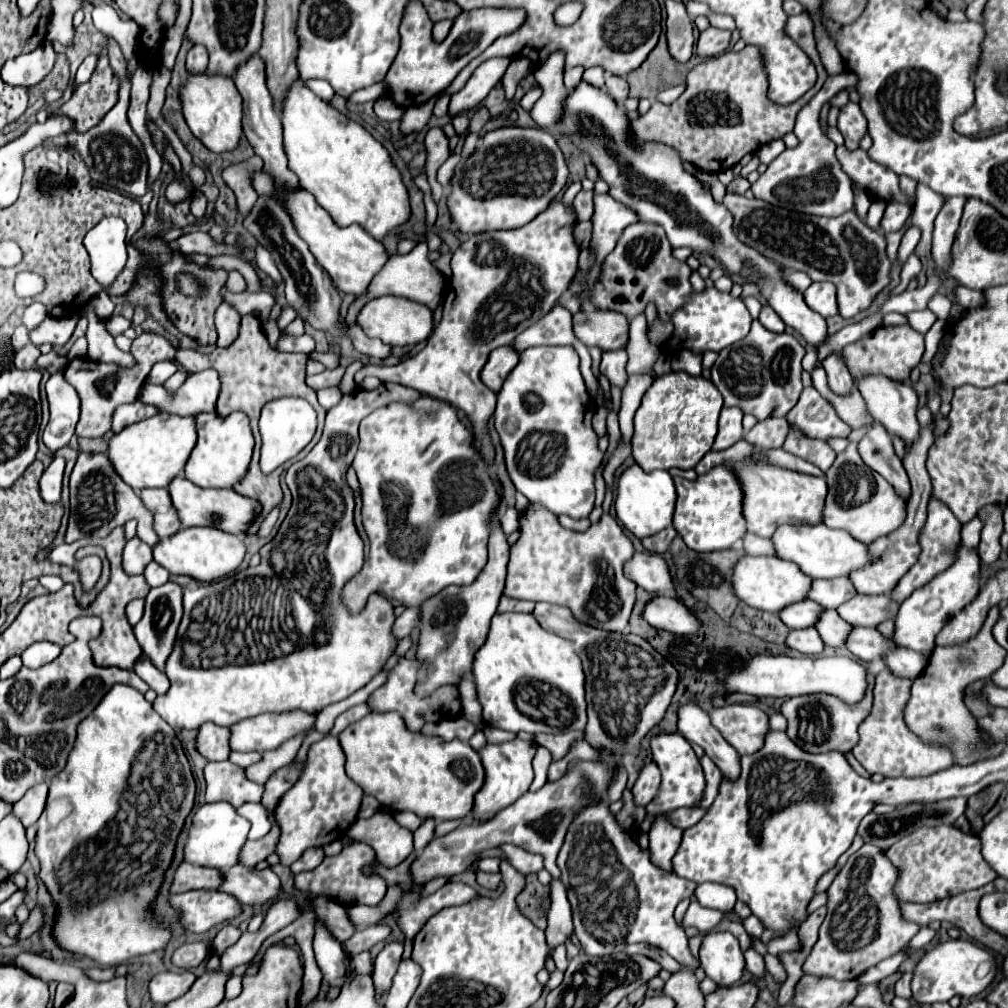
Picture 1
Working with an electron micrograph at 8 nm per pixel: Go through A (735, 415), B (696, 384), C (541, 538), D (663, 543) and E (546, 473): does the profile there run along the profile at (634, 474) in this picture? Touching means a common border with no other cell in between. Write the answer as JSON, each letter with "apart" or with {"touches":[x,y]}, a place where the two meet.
{"A":"apart","B":{"touches":[651,470]},"C":{"touches":[620,524]},"D":{"touches":[657,532]},"E":"apart"}

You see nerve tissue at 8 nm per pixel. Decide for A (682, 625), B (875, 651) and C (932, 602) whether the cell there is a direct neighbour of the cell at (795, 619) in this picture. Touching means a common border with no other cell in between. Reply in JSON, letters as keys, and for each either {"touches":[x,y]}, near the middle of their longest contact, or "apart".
{"A":"apart","B":"apart","C":"apart"}

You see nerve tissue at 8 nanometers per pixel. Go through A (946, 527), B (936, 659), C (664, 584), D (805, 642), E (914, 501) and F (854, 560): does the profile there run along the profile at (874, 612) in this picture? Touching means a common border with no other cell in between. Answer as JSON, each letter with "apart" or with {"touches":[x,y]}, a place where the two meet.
{"A":{"touches":[893,599]},"B":"apart","C":"apart","D":"apart","E":{"touches":[873,594]},"F":"apart"}

